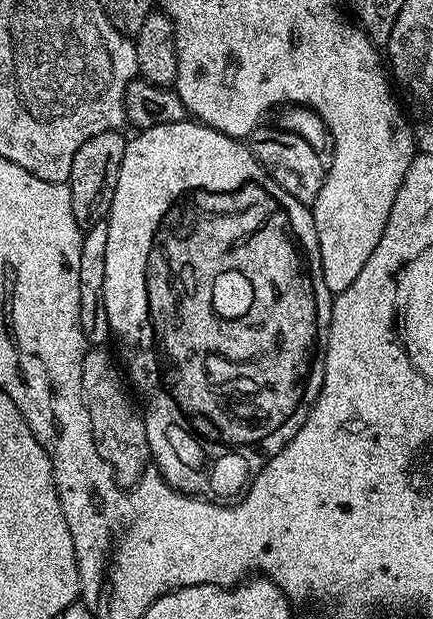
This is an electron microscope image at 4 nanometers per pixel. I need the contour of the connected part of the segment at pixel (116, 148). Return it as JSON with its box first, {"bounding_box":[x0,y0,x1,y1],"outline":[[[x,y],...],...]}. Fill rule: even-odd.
{"bounding_box":[68,130,128,231],"outline":[[[122,130],[100,132],[92,136],[92,140],[84,140],[84,144],[80,144],[80,152],[72,156],[72,172],[68,179],[72,216],[76,216],[76,224],[83,231],[107,221],[112,208],[112,196],[116,192],[116,180],[120,176],[120,164],[124,160],[128,143],[127,135],[124,135]]]}

